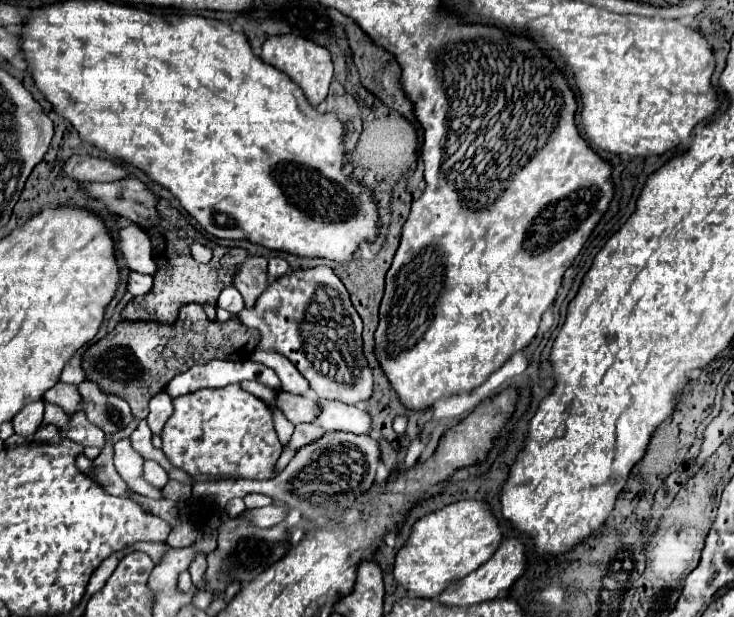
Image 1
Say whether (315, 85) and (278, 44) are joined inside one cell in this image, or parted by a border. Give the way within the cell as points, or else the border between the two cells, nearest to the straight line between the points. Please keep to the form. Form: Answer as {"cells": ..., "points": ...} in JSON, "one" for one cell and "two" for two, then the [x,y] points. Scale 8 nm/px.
{"cells":"one","points":[[306,72]]}

